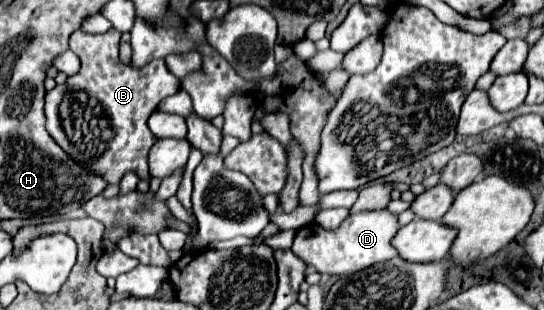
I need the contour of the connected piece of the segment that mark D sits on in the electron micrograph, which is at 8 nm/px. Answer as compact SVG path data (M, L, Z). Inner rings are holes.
M388 210L350 214L336 230L324 230L316 222L310 222L296 232L292 252L320 274L356 274L356 270L364 270L366 266L374 266L376 262L388 262L398 254L390 244L398 228L400 226L396 224L396 216Z

